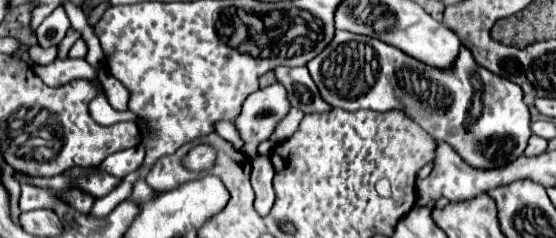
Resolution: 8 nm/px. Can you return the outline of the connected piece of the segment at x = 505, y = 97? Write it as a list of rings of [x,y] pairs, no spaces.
[[[339,30],[335,32],[333,42],[329,42],[329,46],[325,46],[325,50],[309,62],[309,72],[323,100],[329,102],[333,108],[343,110],[367,108],[373,112],[401,110],[409,114],[409,118],[413,118],[413,122],[417,122],[423,130],[427,130],[435,140],[447,142],[467,164],[479,170],[499,168],[513,162],[523,154],[527,140],[531,136],[529,108],[523,102],[523,90],[517,84],[479,66],[467,46],[461,46],[457,62],[453,62],[453,70],[437,70],[435,66],[425,66],[423,62],[409,58],[409,54],[403,54],[395,46],[389,46],[377,38]]]

